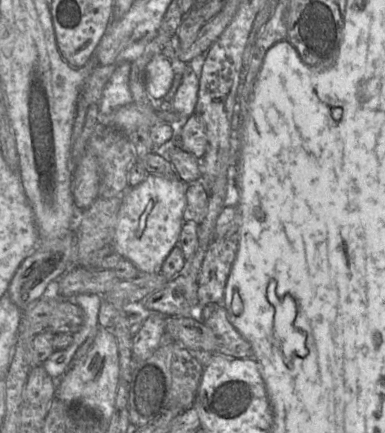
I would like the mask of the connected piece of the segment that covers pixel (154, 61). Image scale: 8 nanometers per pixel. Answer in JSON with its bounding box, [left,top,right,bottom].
[145,55,177,98]

